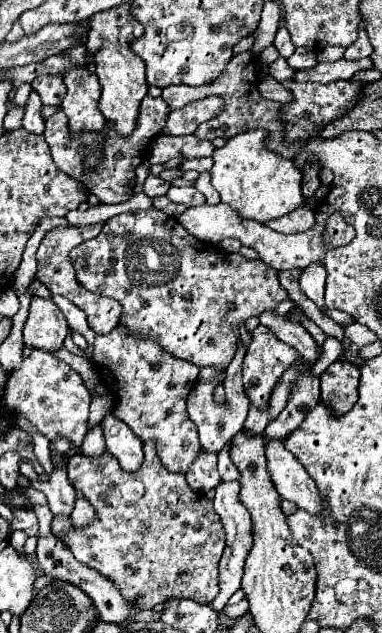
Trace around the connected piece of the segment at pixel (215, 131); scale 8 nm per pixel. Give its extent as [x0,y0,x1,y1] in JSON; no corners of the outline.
[161,51,305,159]

